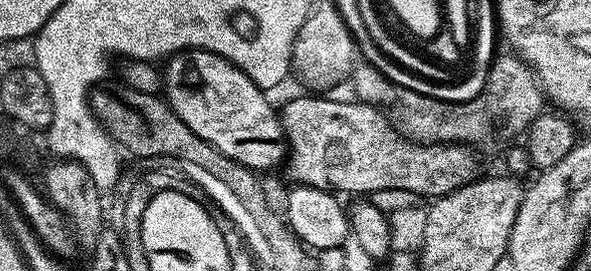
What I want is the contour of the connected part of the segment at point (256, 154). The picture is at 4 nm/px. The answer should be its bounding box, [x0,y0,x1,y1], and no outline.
[163,48,286,170]

